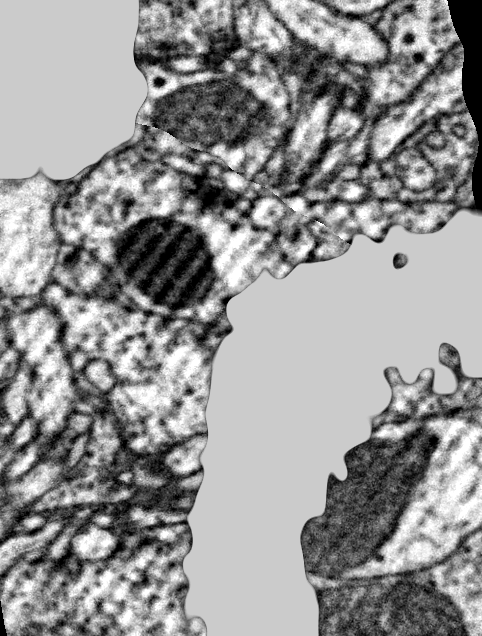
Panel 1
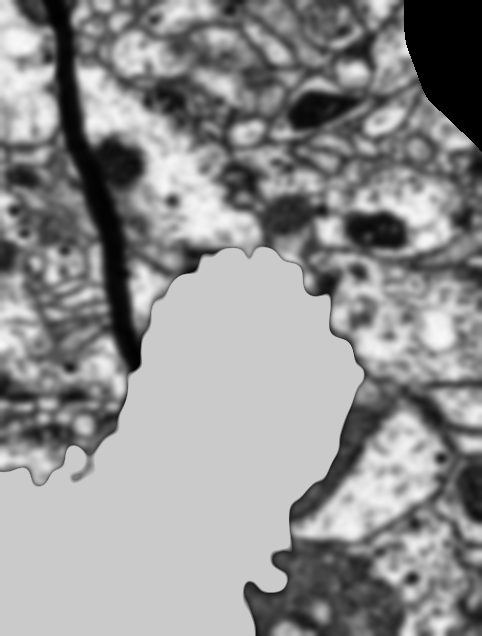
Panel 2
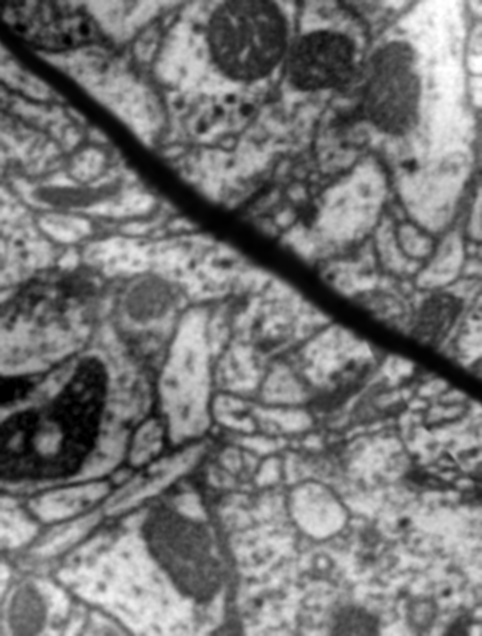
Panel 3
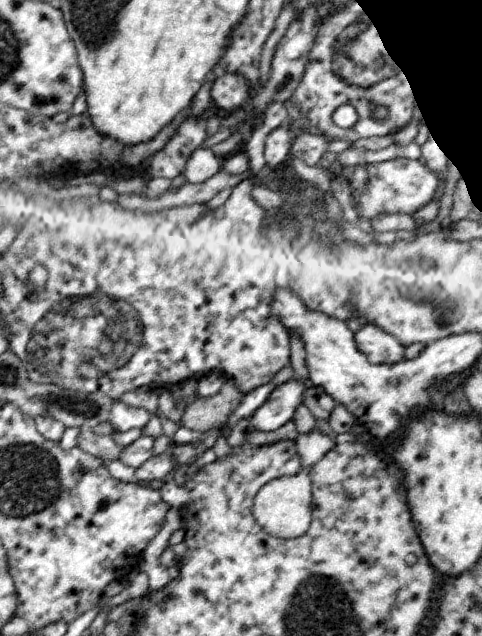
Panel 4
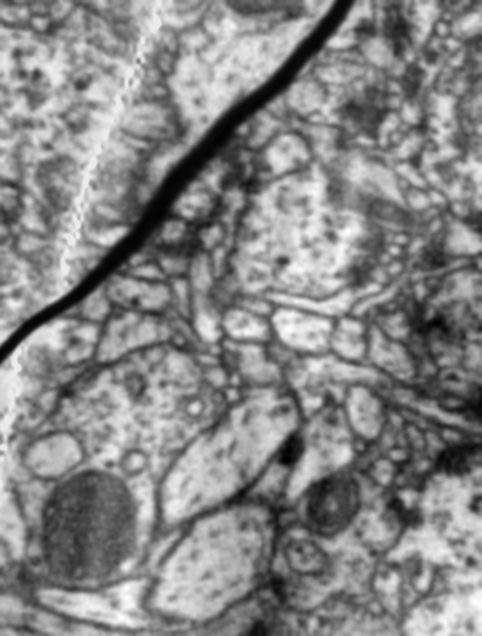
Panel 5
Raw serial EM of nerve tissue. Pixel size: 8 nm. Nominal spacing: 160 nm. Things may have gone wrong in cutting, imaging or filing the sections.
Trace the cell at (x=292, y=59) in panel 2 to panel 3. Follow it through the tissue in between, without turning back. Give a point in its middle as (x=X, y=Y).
(x=115, y=194)

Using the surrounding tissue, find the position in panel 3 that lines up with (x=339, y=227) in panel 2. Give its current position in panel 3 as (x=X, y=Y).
(x=104, y=332)

